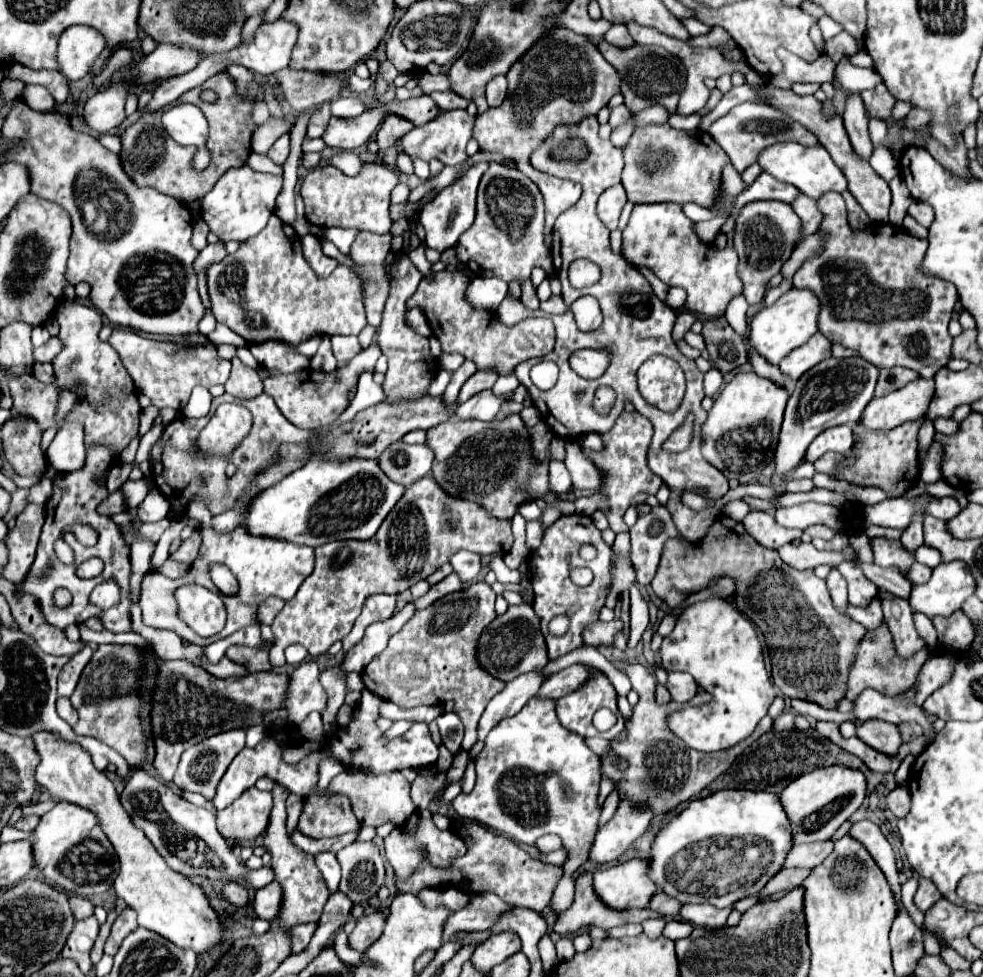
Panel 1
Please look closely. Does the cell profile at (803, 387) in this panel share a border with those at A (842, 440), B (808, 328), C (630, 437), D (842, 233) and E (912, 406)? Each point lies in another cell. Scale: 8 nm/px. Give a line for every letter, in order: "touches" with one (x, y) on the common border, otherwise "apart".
A: touches (824, 431)
B: apart
C: apart
D: touches (870, 362)
E: touches (864, 409)

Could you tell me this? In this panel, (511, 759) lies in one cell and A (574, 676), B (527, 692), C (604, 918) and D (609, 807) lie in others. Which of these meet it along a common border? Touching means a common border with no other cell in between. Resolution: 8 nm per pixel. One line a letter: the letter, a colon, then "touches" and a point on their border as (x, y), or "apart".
A: touches (545, 698)
B: touches (509, 715)
C: touches (573, 900)
D: touches (599, 819)

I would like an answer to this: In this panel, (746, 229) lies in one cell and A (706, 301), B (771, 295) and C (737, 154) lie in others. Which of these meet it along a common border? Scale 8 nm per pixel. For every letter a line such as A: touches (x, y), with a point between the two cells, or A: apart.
A: touches (736, 270)
B: touches (764, 295)
C: apart

